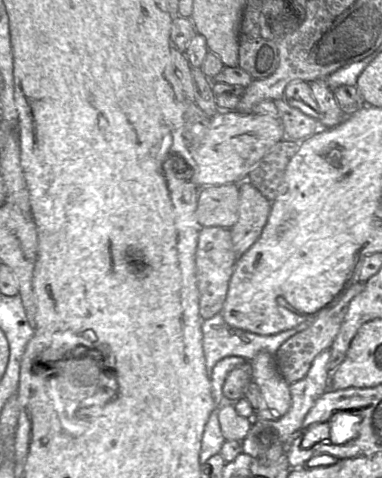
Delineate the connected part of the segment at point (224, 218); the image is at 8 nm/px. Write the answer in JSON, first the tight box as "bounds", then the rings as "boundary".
{"bounds":[195,184,239,229],"boundary":[[[223,184],[200,188],[195,211],[201,227],[230,229],[238,220],[239,187]]]}

